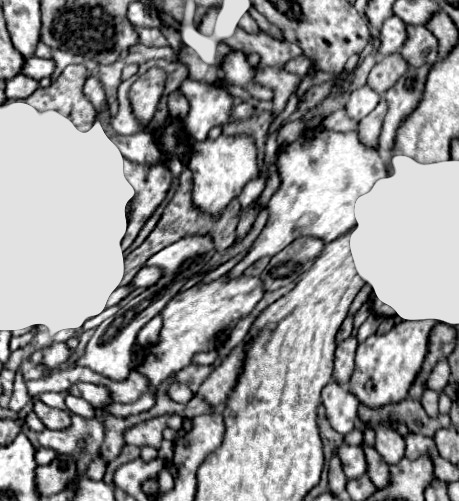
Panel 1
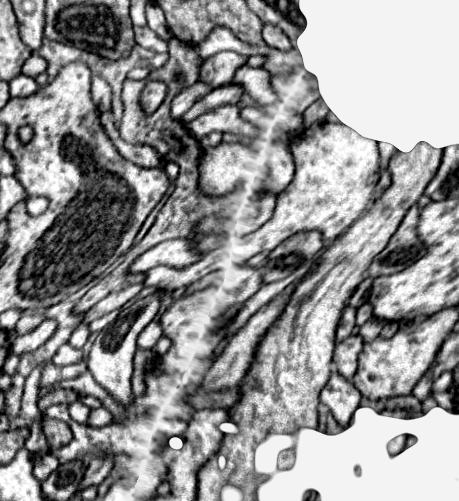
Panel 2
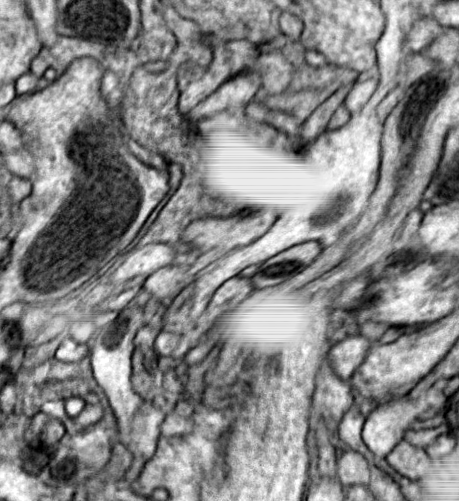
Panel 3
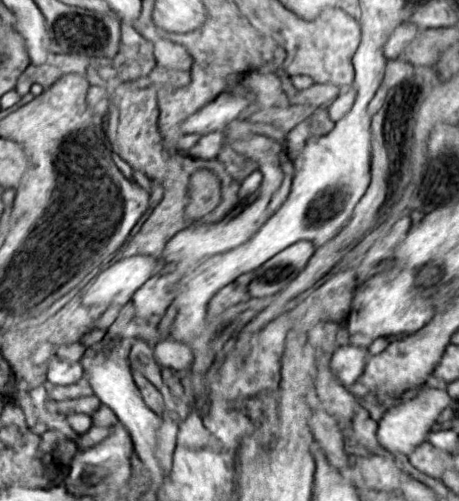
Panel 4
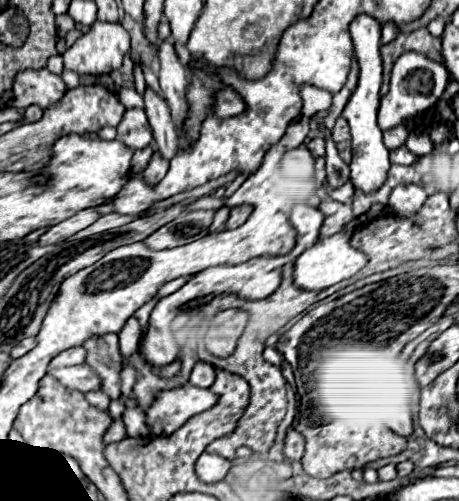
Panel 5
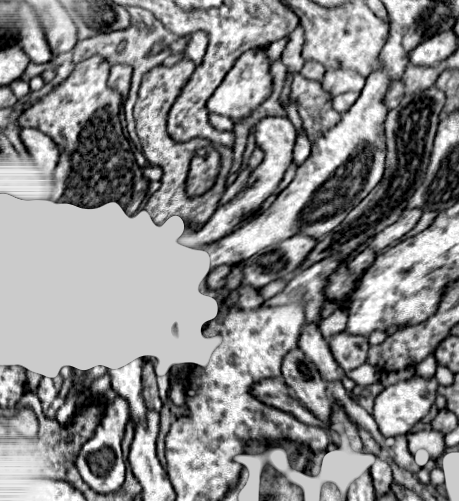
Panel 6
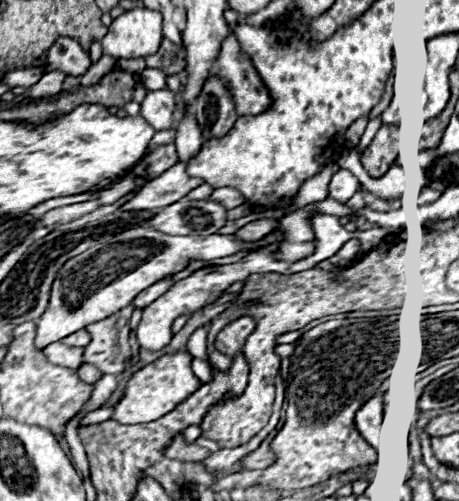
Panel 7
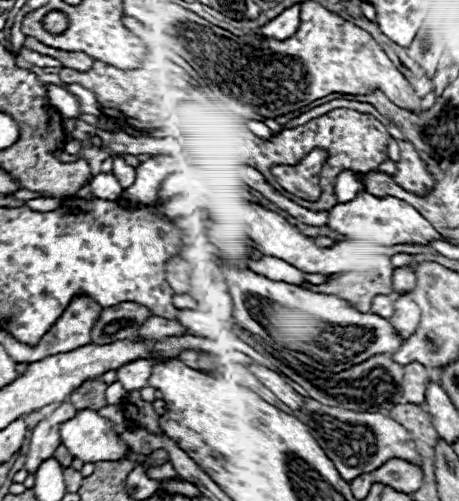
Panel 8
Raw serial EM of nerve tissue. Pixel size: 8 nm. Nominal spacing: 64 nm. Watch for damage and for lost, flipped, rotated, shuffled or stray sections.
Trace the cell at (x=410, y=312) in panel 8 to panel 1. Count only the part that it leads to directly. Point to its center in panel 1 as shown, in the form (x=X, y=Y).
(x=284, y=83)

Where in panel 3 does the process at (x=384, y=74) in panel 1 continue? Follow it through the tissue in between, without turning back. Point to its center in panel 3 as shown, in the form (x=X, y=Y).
(x=418, y=66)

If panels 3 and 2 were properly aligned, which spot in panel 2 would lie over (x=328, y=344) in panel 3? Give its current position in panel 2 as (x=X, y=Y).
(x=333, y=342)

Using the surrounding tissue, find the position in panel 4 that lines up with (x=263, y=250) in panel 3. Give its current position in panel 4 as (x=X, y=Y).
(x=259, y=252)

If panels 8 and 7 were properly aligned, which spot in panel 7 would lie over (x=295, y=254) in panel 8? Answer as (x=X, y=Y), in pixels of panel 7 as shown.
(x=174, y=302)

